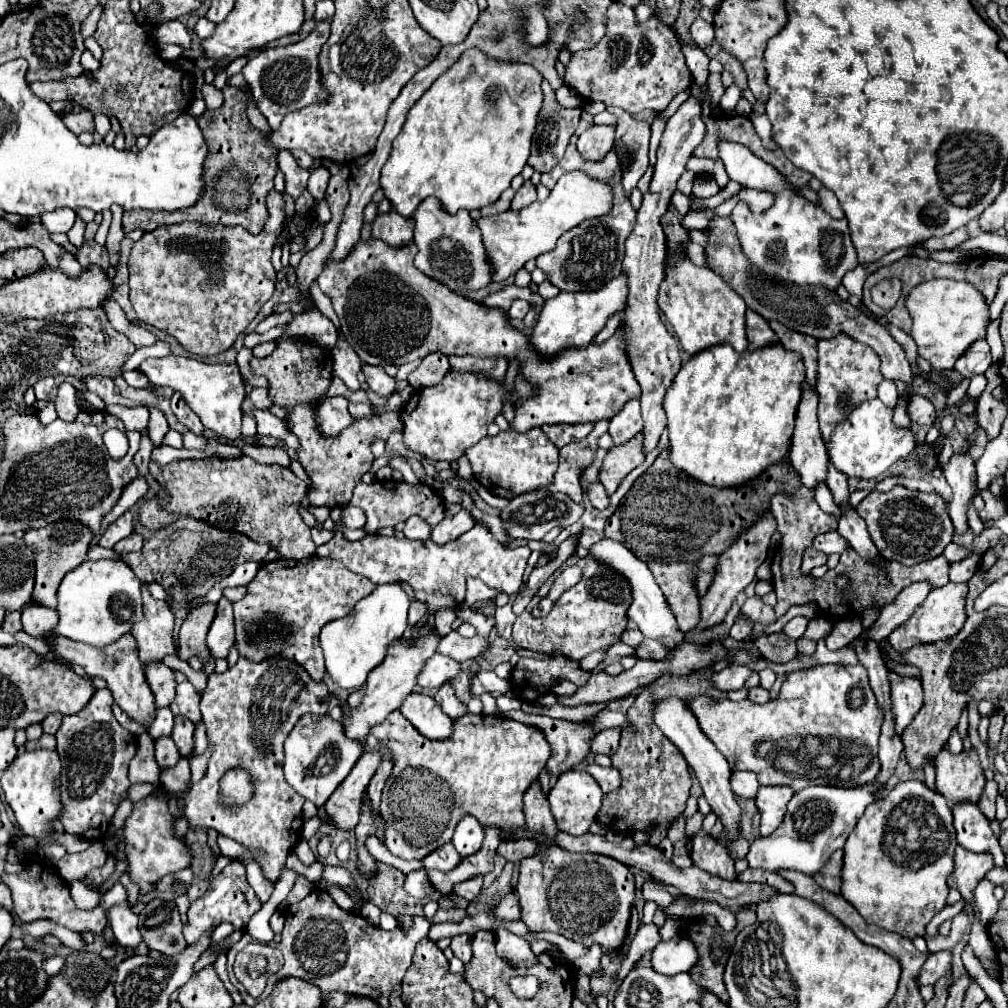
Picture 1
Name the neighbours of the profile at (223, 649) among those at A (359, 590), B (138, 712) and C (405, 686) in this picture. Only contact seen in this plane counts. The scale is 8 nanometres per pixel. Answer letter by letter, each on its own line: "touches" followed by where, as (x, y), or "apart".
A: touches (233, 623)
B: apart
C: apart

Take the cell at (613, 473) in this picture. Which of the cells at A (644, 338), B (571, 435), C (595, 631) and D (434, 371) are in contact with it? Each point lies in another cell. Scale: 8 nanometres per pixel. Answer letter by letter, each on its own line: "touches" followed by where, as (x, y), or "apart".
A: touches (642, 444)
B: apart
C: apart
D: apart

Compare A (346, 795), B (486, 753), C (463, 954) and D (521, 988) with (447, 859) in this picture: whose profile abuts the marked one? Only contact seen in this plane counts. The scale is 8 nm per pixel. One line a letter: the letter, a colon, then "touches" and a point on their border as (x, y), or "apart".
A: apart
B: touches (436, 849)
C: apart
D: apart

